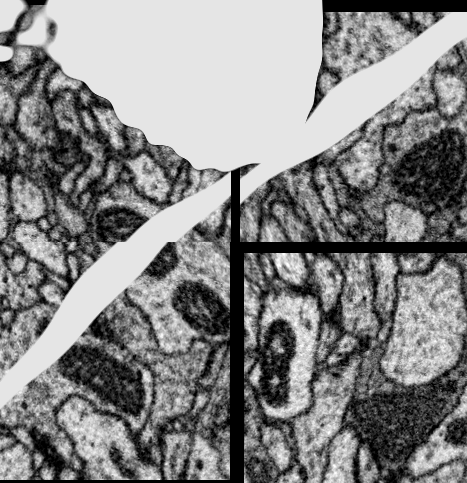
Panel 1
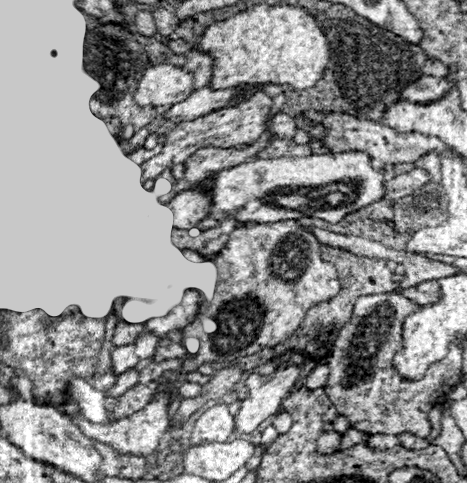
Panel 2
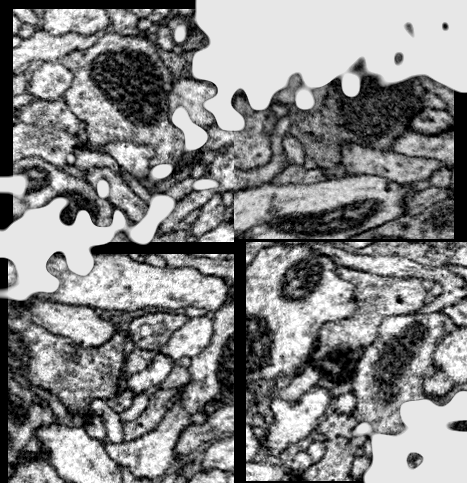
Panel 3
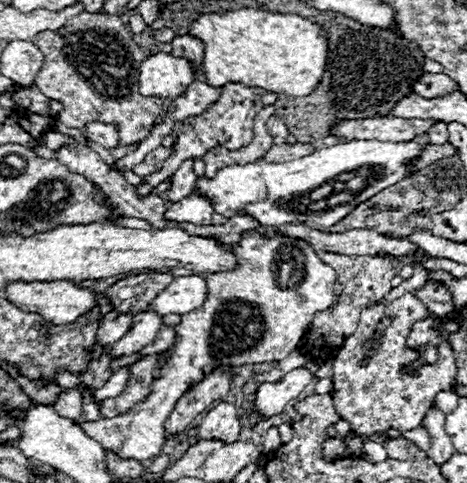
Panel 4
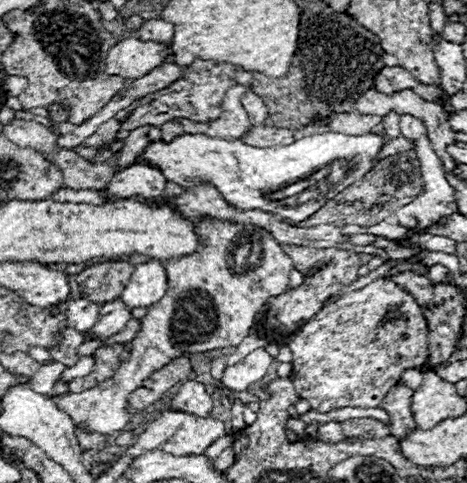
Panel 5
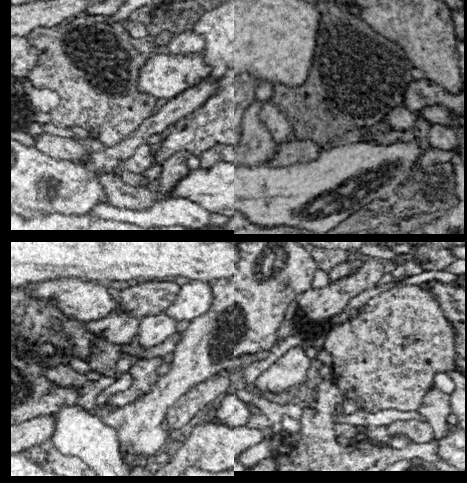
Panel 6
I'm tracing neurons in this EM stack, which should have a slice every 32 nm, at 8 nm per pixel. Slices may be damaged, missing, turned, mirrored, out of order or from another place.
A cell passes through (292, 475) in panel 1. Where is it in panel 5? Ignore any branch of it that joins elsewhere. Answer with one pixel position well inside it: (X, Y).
(392, 121)

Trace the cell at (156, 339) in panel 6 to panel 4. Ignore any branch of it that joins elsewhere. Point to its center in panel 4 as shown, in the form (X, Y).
(145, 328)

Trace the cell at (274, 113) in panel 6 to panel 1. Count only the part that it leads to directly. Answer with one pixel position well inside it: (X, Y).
(344, 345)

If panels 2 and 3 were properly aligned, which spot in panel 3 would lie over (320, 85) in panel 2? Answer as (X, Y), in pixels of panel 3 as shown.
(323, 109)

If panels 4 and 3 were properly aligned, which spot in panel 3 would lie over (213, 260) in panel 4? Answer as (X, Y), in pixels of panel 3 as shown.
(222, 297)

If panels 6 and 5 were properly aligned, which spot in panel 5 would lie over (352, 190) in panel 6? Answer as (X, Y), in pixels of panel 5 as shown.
(327, 178)

